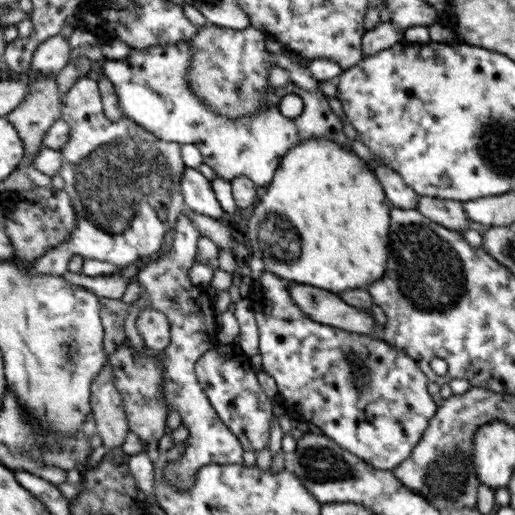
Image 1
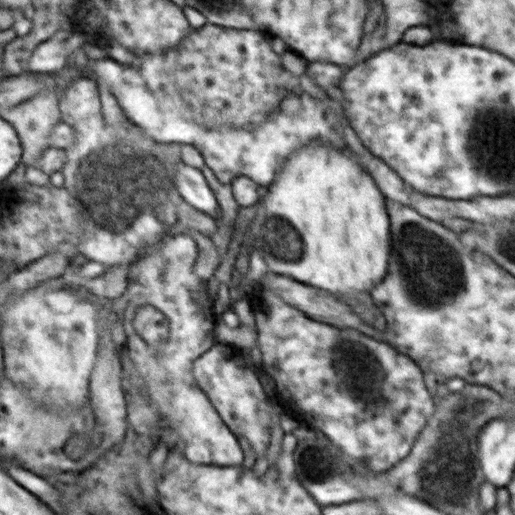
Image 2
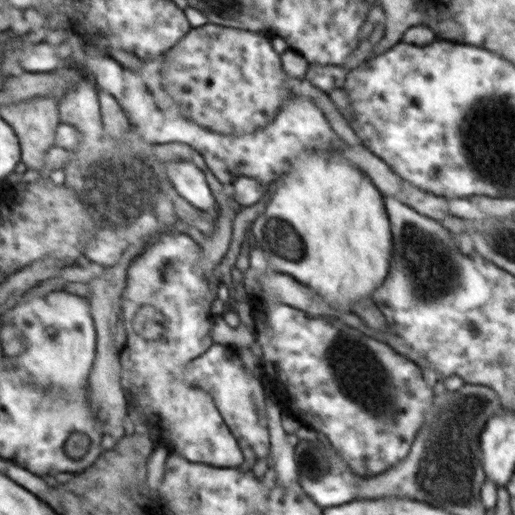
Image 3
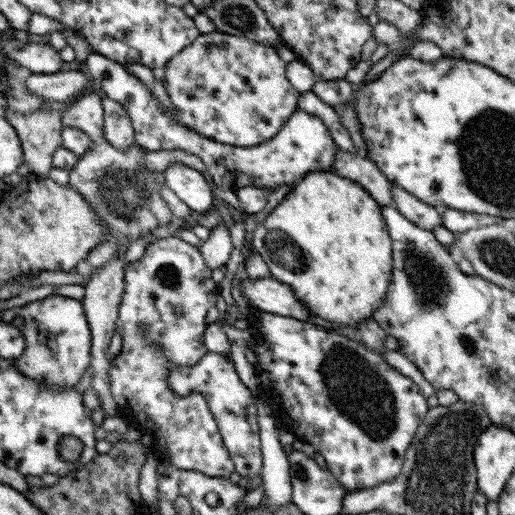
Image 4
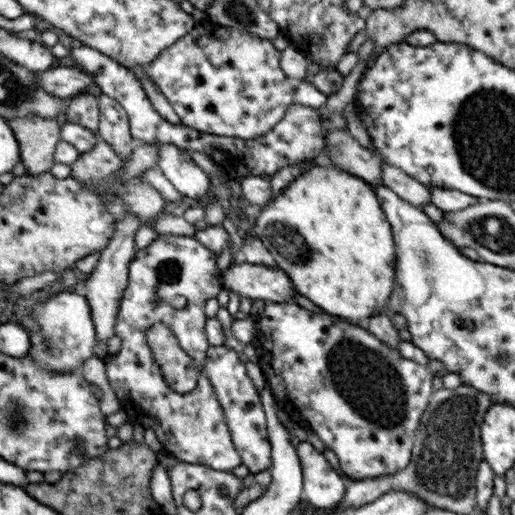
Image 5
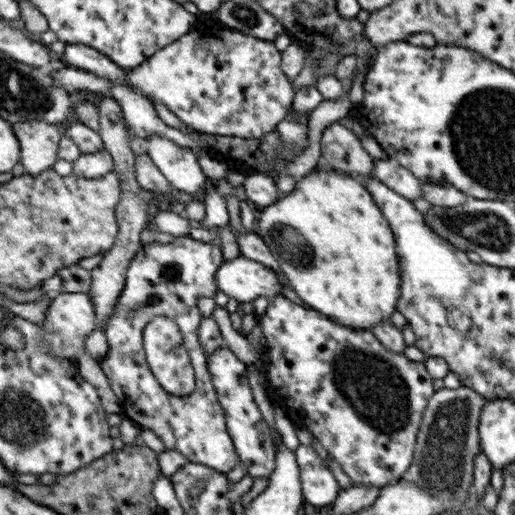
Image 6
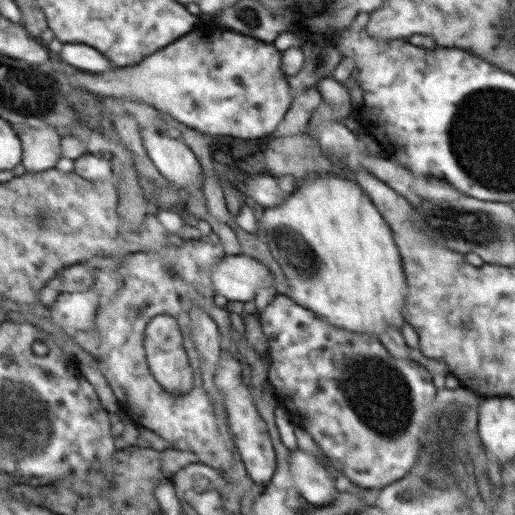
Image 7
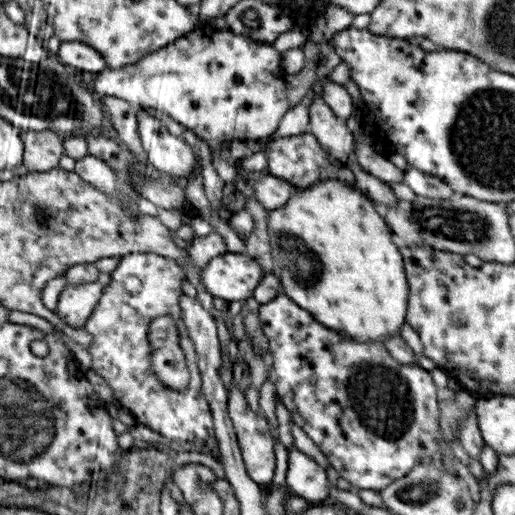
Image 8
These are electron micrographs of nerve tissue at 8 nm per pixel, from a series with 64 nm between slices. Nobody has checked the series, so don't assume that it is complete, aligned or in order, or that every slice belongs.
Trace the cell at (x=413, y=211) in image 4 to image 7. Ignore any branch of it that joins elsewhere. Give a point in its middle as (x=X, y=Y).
(x=393, y=174)

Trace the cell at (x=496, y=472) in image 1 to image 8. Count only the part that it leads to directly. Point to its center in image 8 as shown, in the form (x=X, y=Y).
(x=507, y=423)

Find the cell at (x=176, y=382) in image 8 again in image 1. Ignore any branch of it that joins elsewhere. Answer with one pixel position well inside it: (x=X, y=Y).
(x=226, y=372)

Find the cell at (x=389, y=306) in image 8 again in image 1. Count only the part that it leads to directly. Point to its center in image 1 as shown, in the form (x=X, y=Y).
(x=325, y=221)

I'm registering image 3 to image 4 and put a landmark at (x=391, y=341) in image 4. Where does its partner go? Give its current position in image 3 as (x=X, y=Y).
(x=395, y=327)

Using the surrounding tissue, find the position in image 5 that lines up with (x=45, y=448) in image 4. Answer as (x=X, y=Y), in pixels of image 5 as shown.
(x=52, y=446)

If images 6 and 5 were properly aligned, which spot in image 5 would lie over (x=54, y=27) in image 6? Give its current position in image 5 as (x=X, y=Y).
(x=54, y=27)

